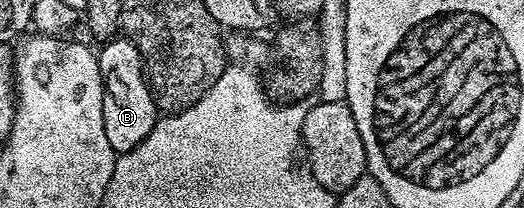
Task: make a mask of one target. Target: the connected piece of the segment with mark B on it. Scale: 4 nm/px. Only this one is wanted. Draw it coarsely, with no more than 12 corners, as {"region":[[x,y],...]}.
{"region":[[132,41],[97,49],[108,146],[131,152],[160,115]]}

